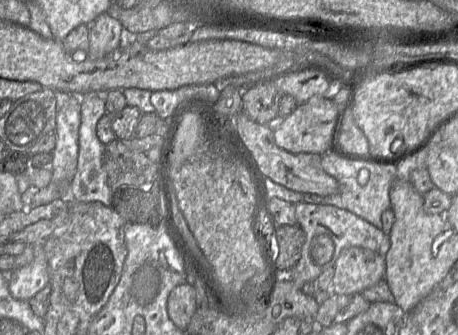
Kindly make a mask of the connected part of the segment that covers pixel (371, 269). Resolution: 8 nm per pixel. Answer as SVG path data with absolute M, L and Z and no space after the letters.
M366 248L343 249L333 268L333 294L361 294L385 279L385 257Z

